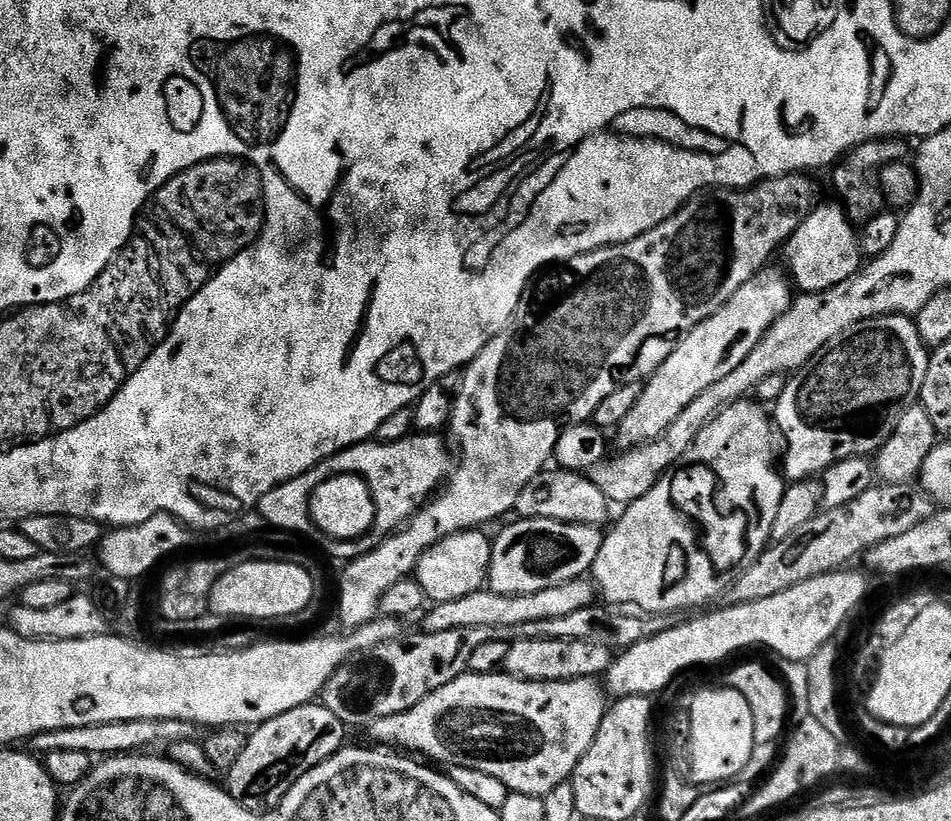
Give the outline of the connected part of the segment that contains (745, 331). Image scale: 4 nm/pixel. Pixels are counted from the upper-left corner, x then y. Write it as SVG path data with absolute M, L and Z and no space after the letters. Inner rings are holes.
M765 266L762 271L730 302L723 304L710 318L706 318L694 330L687 332L677 344L674 354L658 366L653 376L649 376L638 402L634 402L634 410L622 418L618 429L620 440L624 446L629 444L647 444L663 436L665 430L672 425L674 418L702 394L714 382L726 378L730 370L735 370L746 358L750 358L750 350L762 342L762 338L774 326L776 319L792 304L794 288L786 275L785 269Z

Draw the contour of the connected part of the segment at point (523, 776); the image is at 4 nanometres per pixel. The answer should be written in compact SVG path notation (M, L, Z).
M503 670L494 672L465 671L464 675L454 678L454 682L446 682L446 686L442 686L438 690L434 690L426 698L422 698L422 702L418 702L418 706L414 706L400 714L390 714L390 718L382 718L378 722L374 722L370 725L370 733L372 732L374 739L381 740L384 743L381 745L396 746L392 744L401 744L404 747L401 749L409 750L414 754L422 752L424 755L429 756L429 758L426 757L429 761L441 760L445 766L461 764L467 768L482 770L486 774L494 774L494 778L498 778L500 782L505 784L509 792L521 792L522 794L530 794L531 796L542 798L546 794L550 794L550 790L554 790L554 786L569 783L572 772L578 766L582 754L586 754L586 750L590 750L590 742L594 742L594 738L598 734L598 726L602 726L602 718L606 711L604 696L606 697L606 692L602 687L601 681L590 676L578 678L577 680L538 682L537 680L523 680L517 676L509 676Z

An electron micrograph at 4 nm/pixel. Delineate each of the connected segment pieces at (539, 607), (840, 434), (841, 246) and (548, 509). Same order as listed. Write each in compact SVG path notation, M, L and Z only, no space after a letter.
M588 578L571 580L562 586L550 586L550 590L538 590L538 594L507 596L491 590L481 590L466 594L466 598L458 598L454 602L432 604L423 613L422 628L425 632L437 632L462 626L514 626L518 622L538 622L538 618L562 618L565 614L574 614L574 610L591 608L597 596L598 589Z
M908 314L875 316L869 320L858 322L854 326L846 326L846 330L842 330L842 334L834 334L834 338L830 338L830 342L826 342L826 346L822 346L822 350L818 350L818 354L814 354L814 358L807 360L803 368L797 368L795 372L791 373L786 390L782 390L780 399L775 401L774 424L778 429L779 435L780 432L784 435L784 444L788 447L784 452L784 460L782 456L783 475L792 482L804 481L809 478L819 477L830 465L842 458L850 458L851 456L871 457L879 452L880 447L890 438L898 418L902 418L904 411L919 401L922 382L926 382L929 355L929 349L922 342L922 338L916 329L915 319Z
M817 203L812 213L802 222L802 226L794 230L794 234L784 245L782 256L788 259L786 268L790 273L791 283L801 293L830 290L856 275L862 267L857 225L848 219L843 204Z
M545 470L530 482L526 482L522 494L518 494L514 512L517 517L525 520L546 518L567 524L604 526L609 523L608 508L610 509L610 501L606 498L606 494L602 494L602 490L598 490L596 481L591 475L563 470Z

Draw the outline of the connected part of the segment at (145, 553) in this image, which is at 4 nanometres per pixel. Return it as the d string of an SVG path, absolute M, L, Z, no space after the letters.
M161 514L141 524L125 528L116 526L101 535L98 545L98 564L108 576L139 582L147 572L152 572L167 556L180 552L188 544L189 529L175 516Z

